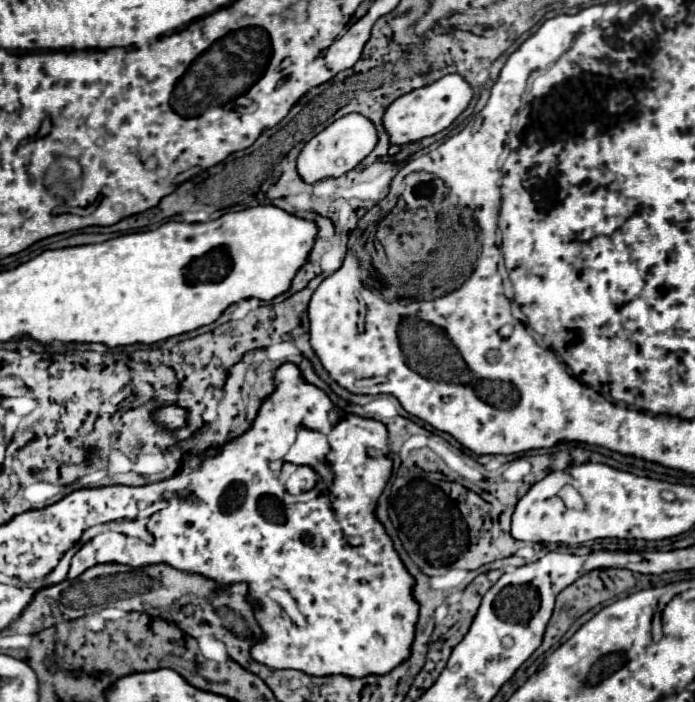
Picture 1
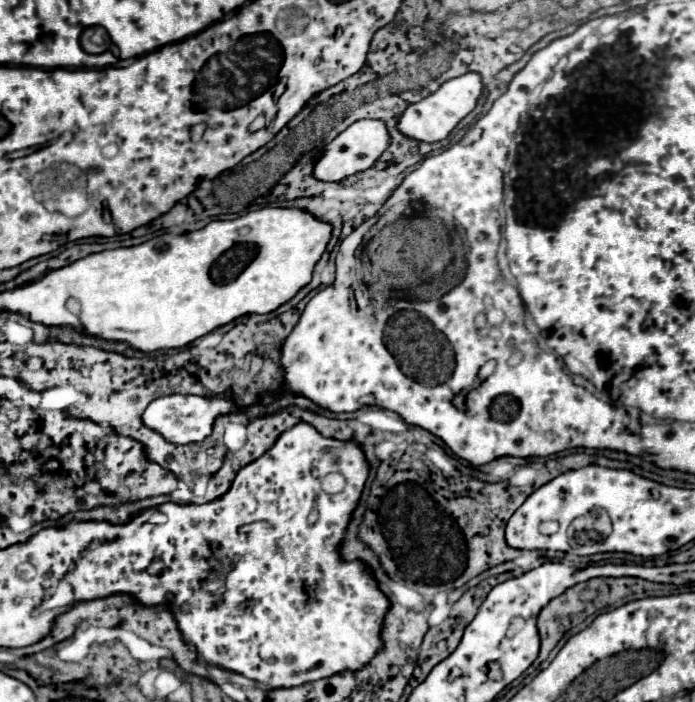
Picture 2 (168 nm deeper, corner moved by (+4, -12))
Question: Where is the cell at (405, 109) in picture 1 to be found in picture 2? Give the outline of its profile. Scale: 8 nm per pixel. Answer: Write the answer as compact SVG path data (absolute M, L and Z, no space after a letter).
M470 72L470 74L458 76L458 78L452 78L452 80L444 82L434 94L426 96L424 100L420 100L416 104L410 104L398 120L398 130L404 136L418 140L418 142L440 142L456 128L456 124L466 114L470 114L474 110L480 94L482 94L482 82L480 82L478 74Z

